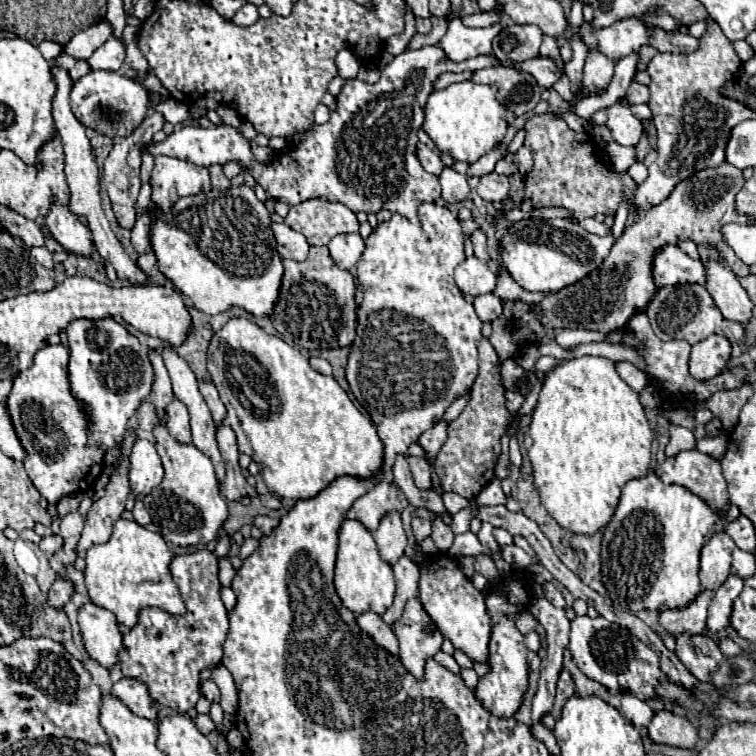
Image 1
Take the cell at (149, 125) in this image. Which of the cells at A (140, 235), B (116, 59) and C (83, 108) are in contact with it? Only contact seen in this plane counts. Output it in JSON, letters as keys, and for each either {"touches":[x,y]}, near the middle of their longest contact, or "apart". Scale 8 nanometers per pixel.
{"A":{"touches":[135,221]},"B":"apart","C":{"touches":[138,125]}}

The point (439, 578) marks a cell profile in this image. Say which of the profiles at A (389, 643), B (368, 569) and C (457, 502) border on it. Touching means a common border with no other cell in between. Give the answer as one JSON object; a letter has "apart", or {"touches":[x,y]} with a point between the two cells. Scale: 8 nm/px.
{"A":"apart","B":"apart","C":"apart"}

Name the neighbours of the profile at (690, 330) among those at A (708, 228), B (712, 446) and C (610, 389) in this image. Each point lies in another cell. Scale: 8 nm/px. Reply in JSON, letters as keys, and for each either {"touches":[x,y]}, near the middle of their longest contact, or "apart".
{"A":{"touches":[651,299]},"B":"apart","C":"apart"}

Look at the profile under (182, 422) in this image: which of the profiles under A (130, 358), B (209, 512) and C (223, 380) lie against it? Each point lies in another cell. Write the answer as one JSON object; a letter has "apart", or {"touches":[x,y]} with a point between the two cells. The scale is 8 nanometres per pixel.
{"A":"apart","B":{"touches":[173,435]},"C":"apart"}

